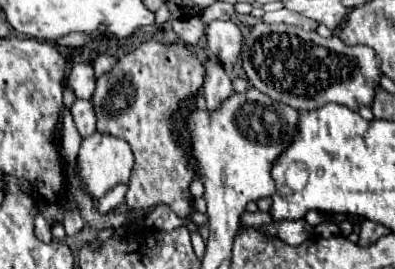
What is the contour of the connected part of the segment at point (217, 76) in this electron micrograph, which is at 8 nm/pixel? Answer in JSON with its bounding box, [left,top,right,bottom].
[204,57,234,109]

